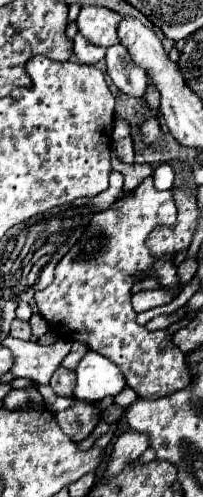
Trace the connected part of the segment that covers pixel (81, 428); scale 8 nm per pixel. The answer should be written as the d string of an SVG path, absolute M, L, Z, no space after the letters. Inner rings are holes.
M77 402L63 412L55 414L57 424L61 426L61 430L73 438L73 442L85 440L97 426L99 422L99 410L87 402Z

